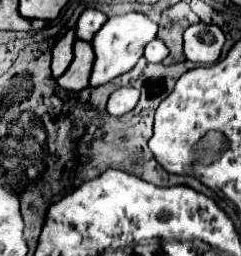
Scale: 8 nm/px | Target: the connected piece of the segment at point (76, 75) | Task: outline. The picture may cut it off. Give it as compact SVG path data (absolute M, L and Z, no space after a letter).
M77 40L73 54L75 54L75 58L73 58L71 66L65 70L63 76L57 78L57 82L59 82L59 86L65 88L65 90L79 92L79 90L83 90L83 88L89 86L89 76L91 76L95 52L93 52L91 42Z

